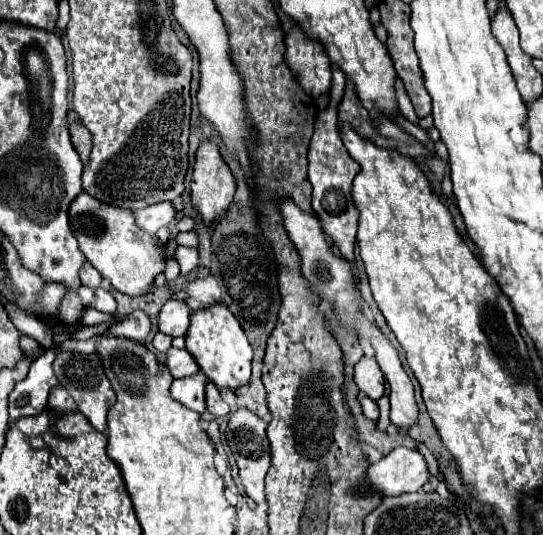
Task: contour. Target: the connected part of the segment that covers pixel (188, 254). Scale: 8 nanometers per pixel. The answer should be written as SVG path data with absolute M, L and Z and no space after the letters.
M177 247L175 259L181 265L181 273L189 273L191 269L195 269L199 265L199 249L197 247Z

